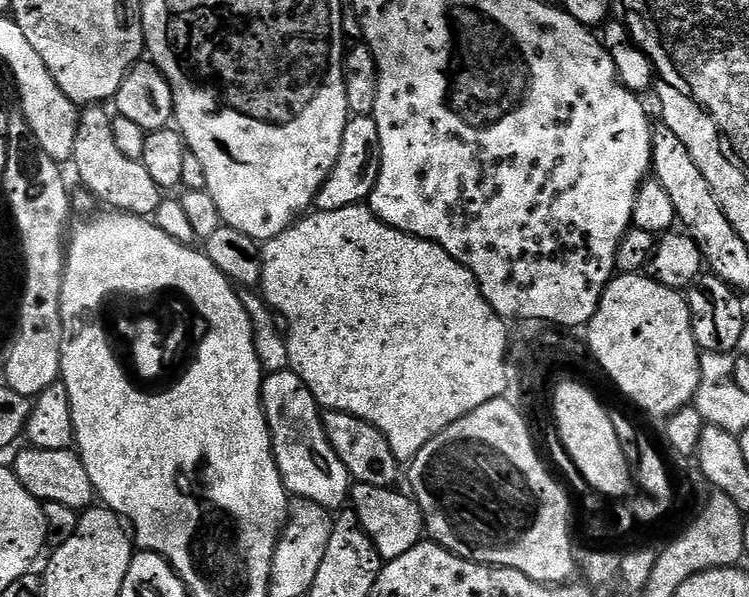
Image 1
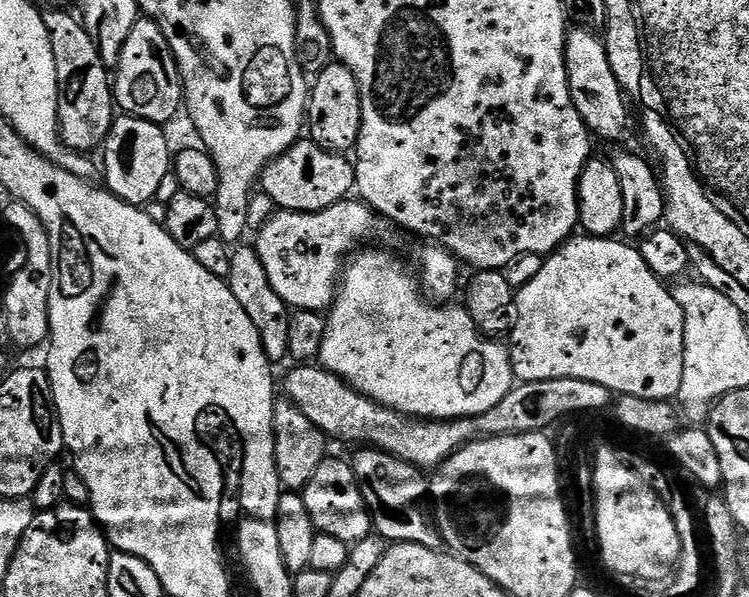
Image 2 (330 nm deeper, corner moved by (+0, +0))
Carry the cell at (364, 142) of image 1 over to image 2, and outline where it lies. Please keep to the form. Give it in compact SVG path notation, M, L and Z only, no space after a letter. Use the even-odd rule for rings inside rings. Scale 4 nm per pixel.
M301 138L278 157L271 160L258 181L262 191L283 211L316 212L326 210L353 195L356 165L347 155L328 152L311 138Z

